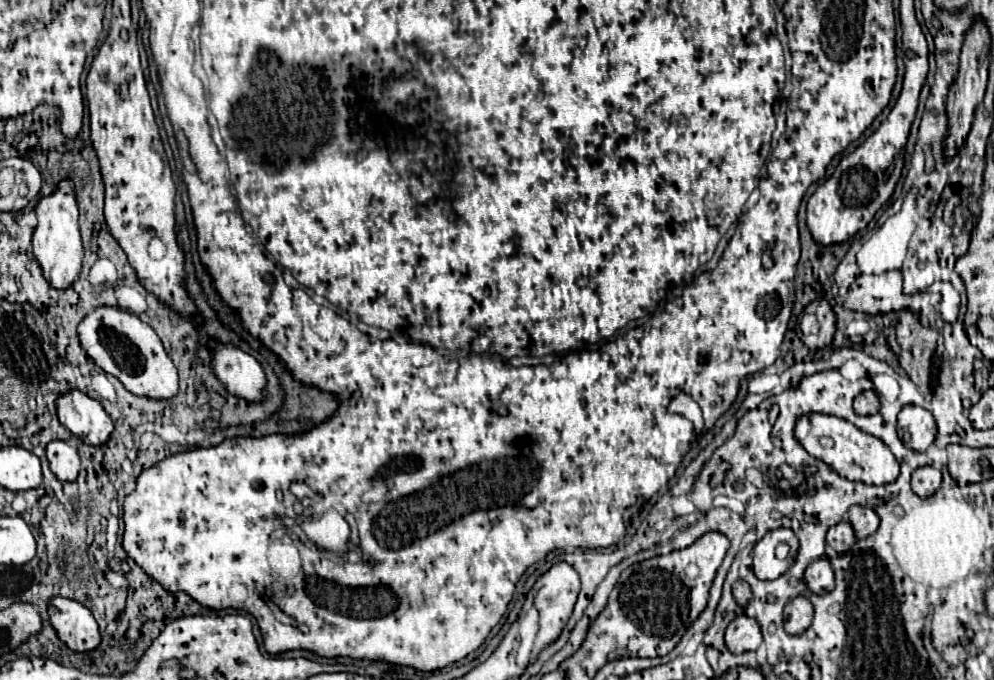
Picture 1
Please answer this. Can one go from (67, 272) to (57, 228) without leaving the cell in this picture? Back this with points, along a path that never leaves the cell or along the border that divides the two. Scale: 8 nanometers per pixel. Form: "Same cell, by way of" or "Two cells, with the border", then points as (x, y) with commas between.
Same cell, by way of (69, 251)

